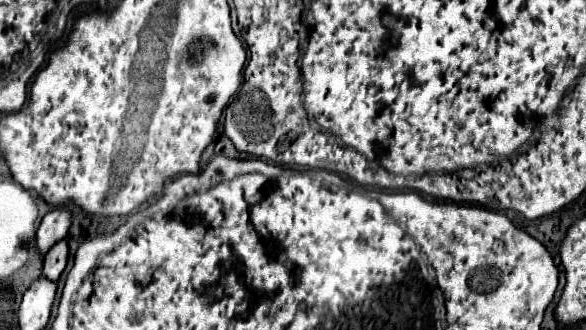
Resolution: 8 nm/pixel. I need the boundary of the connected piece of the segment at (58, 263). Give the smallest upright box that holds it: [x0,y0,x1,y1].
[41,240,67,282]

